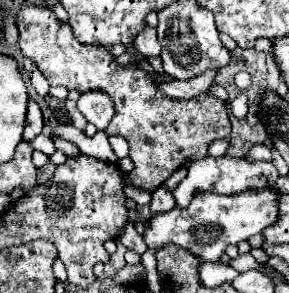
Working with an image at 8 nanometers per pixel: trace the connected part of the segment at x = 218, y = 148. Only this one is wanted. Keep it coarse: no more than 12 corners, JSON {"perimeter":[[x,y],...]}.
{"perimeter":[[230,137],[212,141],[208,155],[222,157],[230,147]]}

